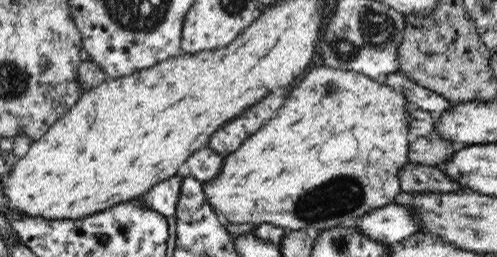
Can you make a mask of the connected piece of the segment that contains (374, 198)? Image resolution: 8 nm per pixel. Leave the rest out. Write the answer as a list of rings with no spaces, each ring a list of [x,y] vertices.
[[[317,67],[311,69],[305,77],[299,81],[295,89],[291,89],[285,105],[275,113],[275,117],[269,120],[265,127],[261,127],[253,135],[249,135],[235,151],[223,156],[223,165],[221,165],[219,174],[211,181],[202,182],[203,194],[207,198],[207,204],[213,208],[219,221],[223,225],[246,224],[259,225],[260,223],[275,225],[283,228],[285,231],[327,229],[327,227],[347,226],[355,228],[357,219],[369,211],[379,209],[380,207],[393,204],[395,195],[399,194],[401,184],[399,184],[398,172],[405,163],[409,162],[407,158],[407,145],[413,136],[407,128],[407,112],[405,107],[410,103],[405,100],[401,92],[383,84],[378,79],[371,79],[366,75],[356,71],[341,71],[339,68],[329,69],[329,67]]]

